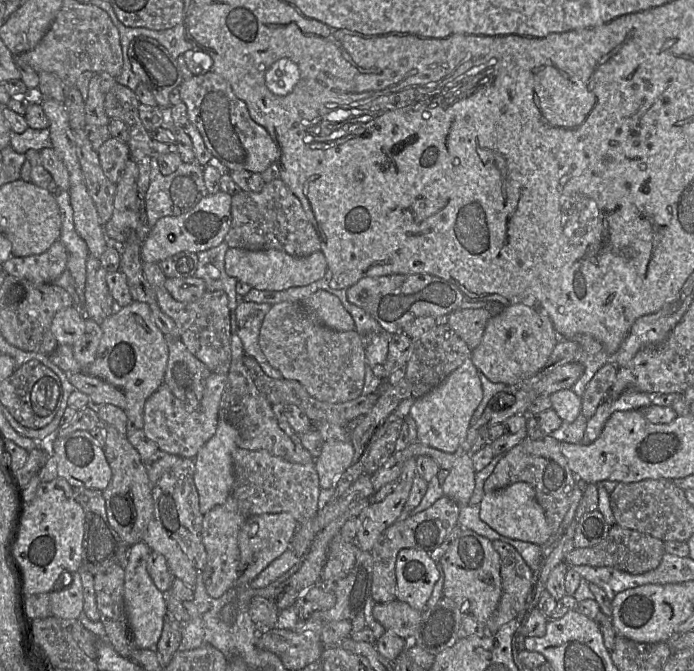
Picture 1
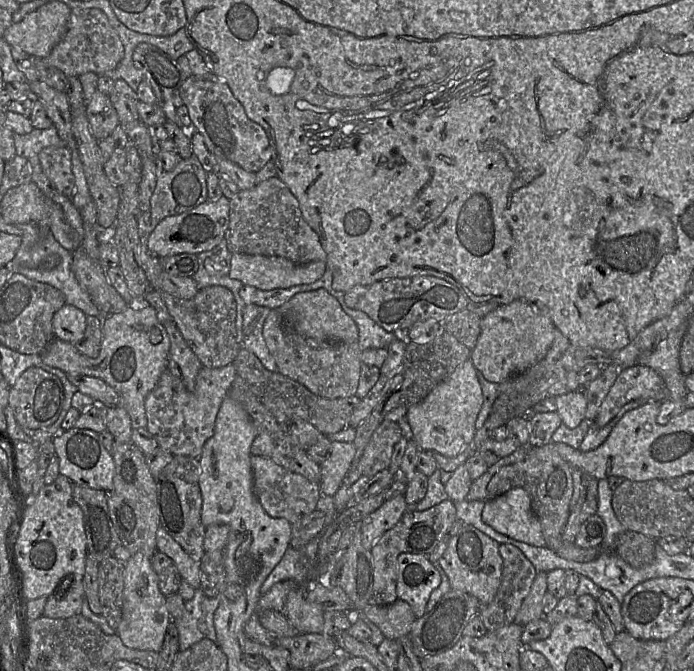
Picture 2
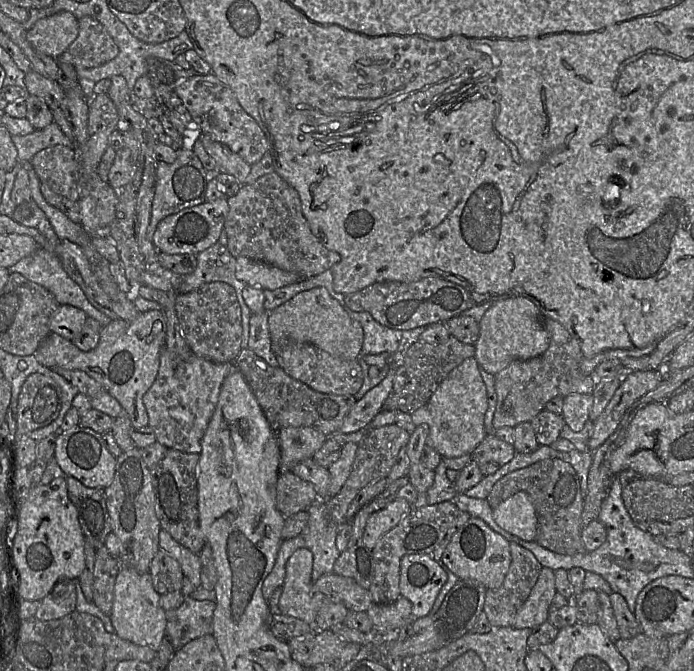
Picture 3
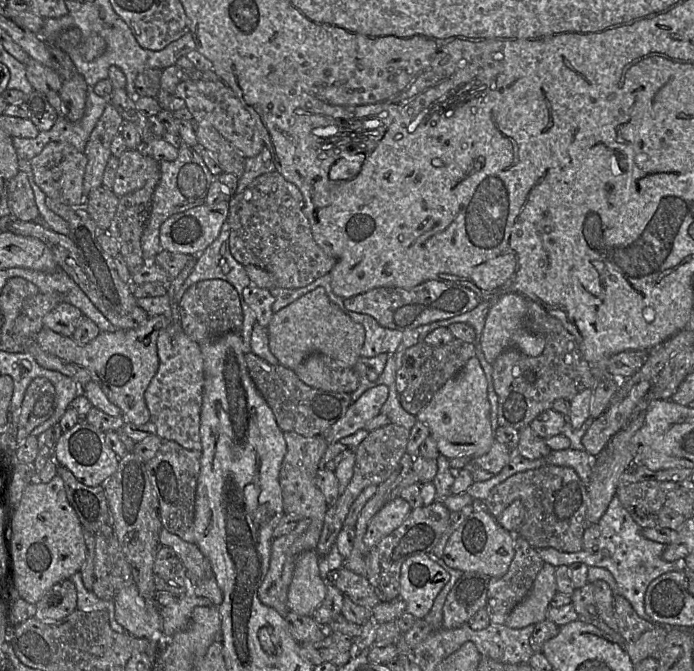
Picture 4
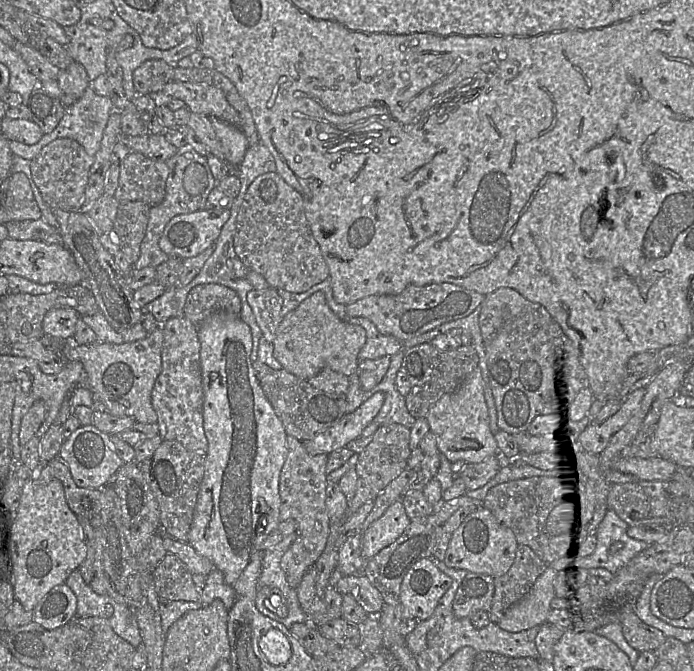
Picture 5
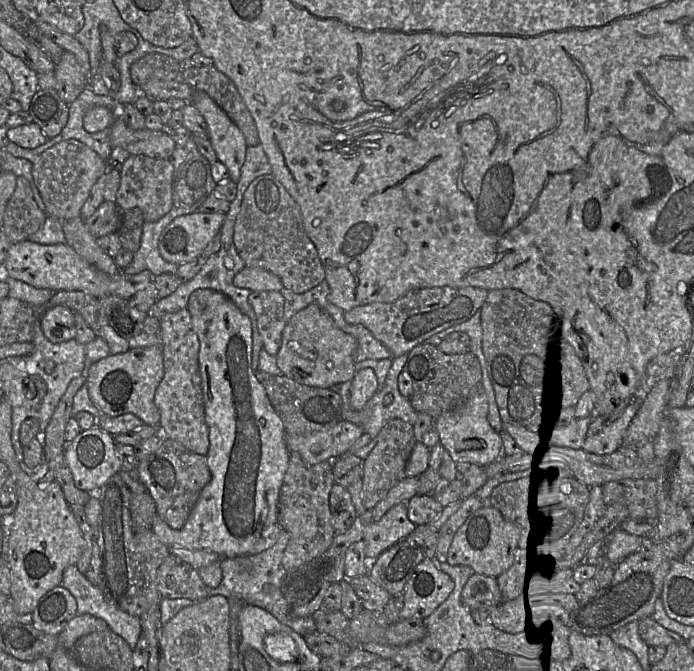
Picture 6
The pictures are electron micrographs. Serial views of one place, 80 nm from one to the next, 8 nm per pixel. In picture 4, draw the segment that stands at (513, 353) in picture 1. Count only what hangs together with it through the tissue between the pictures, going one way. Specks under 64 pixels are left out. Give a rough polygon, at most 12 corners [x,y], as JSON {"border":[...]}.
{"border":[[514,293],[490,307],[479,344],[491,365],[517,349],[543,352],[525,327],[528,299]]}

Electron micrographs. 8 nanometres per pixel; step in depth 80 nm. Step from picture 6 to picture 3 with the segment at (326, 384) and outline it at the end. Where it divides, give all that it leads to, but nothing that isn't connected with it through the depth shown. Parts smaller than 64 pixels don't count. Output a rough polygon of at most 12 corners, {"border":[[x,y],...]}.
{"border":[[325,287],[270,311],[274,353],[309,343],[358,360],[362,325]]}

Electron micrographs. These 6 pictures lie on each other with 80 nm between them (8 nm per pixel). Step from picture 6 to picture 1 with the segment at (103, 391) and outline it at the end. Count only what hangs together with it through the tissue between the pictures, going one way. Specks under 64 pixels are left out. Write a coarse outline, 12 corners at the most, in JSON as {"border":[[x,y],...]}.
{"border":[[133,301],[101,324],[96,359],[73,346],[51,362],[121,389],[127,434],[164,383],[169,350],[150,305]]}

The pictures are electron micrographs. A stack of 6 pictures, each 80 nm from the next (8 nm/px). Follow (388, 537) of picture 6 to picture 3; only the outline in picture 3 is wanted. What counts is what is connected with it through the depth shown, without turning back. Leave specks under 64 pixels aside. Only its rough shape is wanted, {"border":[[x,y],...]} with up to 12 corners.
{"border":[[397,498],[372,513],[363,542],[373,550],[378,540],[412,510]]}

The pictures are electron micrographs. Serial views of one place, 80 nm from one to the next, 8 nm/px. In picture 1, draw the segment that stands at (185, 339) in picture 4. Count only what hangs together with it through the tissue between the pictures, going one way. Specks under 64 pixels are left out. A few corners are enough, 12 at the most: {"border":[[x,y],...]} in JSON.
{"border":[[212,372],[196,410],[163,383],[144,431],[164,452],[195,460],[216,433],[228,374]]}

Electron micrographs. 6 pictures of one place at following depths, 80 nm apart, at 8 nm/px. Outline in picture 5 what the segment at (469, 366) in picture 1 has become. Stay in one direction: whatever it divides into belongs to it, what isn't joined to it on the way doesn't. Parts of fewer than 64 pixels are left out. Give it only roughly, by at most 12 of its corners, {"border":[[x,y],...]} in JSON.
{"border":[[479,366],[426,419],[451,463],[499,452]]}

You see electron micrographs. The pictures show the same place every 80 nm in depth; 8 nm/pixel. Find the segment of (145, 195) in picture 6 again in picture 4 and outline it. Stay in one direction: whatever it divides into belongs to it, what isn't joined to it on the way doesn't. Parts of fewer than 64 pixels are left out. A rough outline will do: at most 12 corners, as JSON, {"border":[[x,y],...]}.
{"border":[[140,150],[118,158],[112,192],[120,198],[160,180],[160,167]]}

